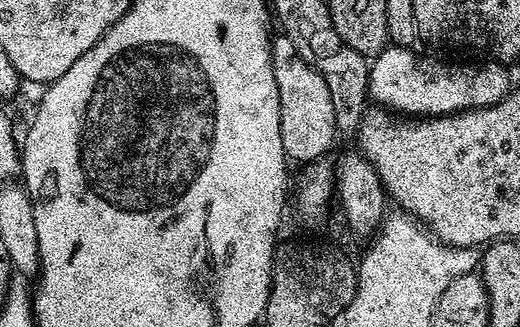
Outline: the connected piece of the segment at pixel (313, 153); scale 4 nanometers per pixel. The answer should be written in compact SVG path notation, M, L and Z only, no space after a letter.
M281 33L272 40L273 68L275 85L279 85L279 117L281 118L281 136L286 160L304 165L320 160L333 138L339 135L335 121L335 105L331 105L331 93L327 81L295 49L295 45Z

